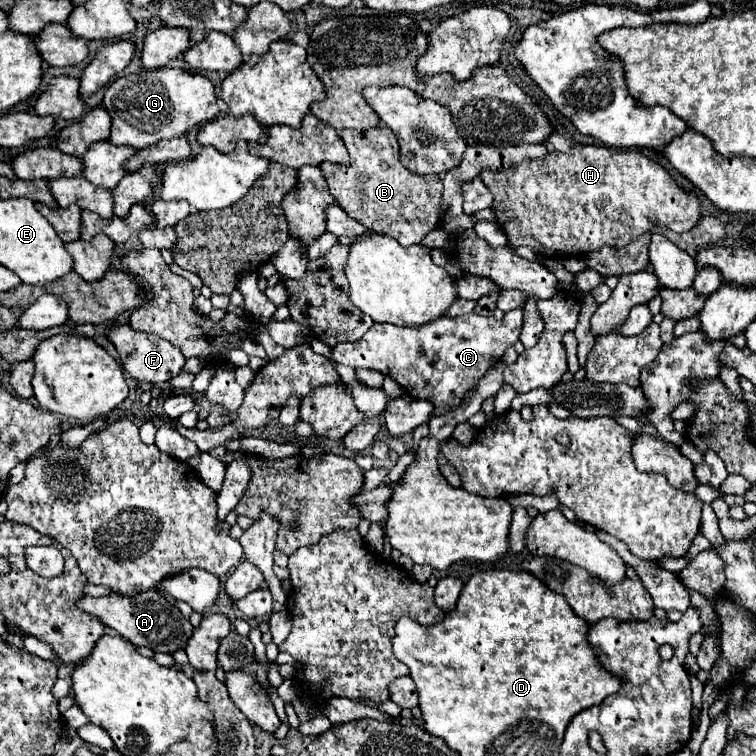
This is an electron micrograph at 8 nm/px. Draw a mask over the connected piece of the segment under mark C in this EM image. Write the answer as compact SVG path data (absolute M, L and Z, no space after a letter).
M516 308L506 312L502 320L472 312L456 318L444 316L444 320L436 320L428 328L412 328L412 332L394 324L374 324L360 340L336 344L330 352L332 360L342 366L378 370L396 380L414 398L432 400L442 408L456 408L466 392L476 388L480 378L518 342L522 322L524 310Z

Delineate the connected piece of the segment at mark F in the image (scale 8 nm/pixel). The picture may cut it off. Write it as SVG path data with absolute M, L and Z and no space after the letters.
M116 326L108 332L108 338L116 346L120 360L122 360L124 368L128 370L128 374L140 382L168 382L170 378L178 376L184 368L186 358L182 356L182 352L174 344L160 340L160 336L136 332L130 326Z

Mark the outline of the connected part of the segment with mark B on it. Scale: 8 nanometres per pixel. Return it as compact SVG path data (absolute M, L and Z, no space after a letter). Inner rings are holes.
M386 126L366 132L344 130L340 136L350 152L350 164L340 166L324 162L320 168L328 180L332 196L336 196L348 216L360 220L372 232L396 238L402 246L418 244L428 232L438 228L444 190L442 178L438 174L424 176L410 172L400 162L400 146L392 130Z

